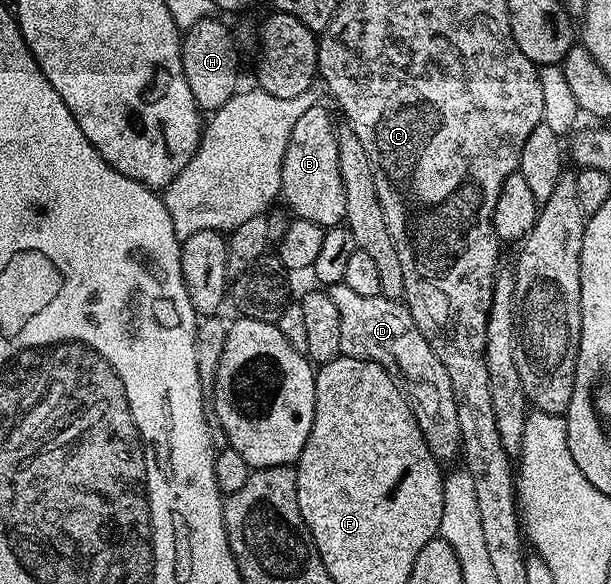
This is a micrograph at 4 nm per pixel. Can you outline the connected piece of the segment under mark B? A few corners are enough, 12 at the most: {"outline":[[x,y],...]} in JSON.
{"outline":[[321,104],[293,128],[281,196],[295,218],[343,224],[338,134]]}

